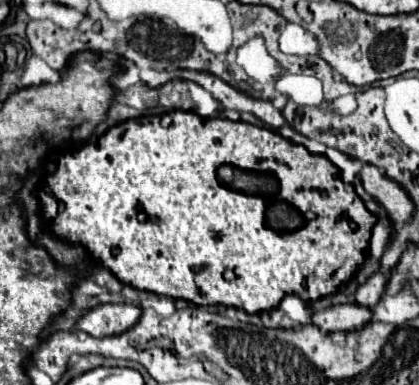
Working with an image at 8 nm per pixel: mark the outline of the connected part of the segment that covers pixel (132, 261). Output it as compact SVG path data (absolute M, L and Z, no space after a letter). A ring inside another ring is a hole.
M167 111L159 115L131 119L121 125L111 127L103 137L99 137L97 143L85 145L79 151L59 155L57 169L55 173L49 175L49 189L43 195L43 219L49 221L49 229L57 237L63 237L69 243L79 243L87 247L91 255L99 263L103 263L103 267L107 267L117 279L121 279L123 283L131 287L165 295L171 299L183 299L195 305L237 307L247 313L273 311L281 303L281 299L291 293L297 295L301 301L311 303L311 301L317 301L321 297L341 291L347 285L347 281L357 273L357 269L365 263L369 255L371 229L377 223L377 217L359 199L355 187L341 181L339 169L325 155L313 155L307 151L305 145L297 145L265 127L257 127L257 125L243 123L243 121L229 121L223 117L205 119L193 111ZM221 165L233 165L241 173L247 173L251 177L251 183L255 181L255 187L221 183L217 177L217 167ZM139 213L143 213L145 219L139 219ZM113 247L119 247L117 255L113 255L111 251Z

